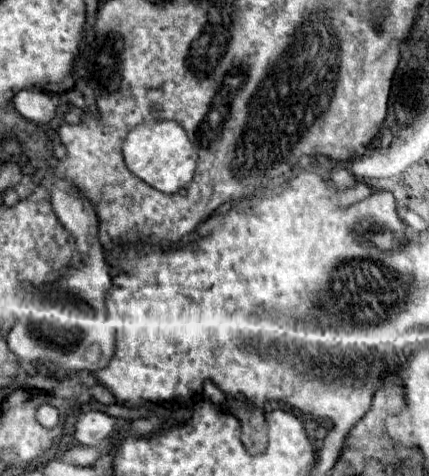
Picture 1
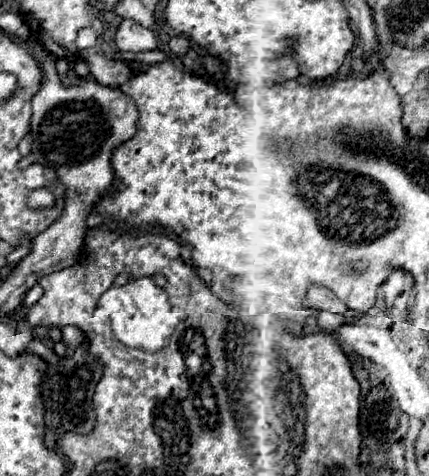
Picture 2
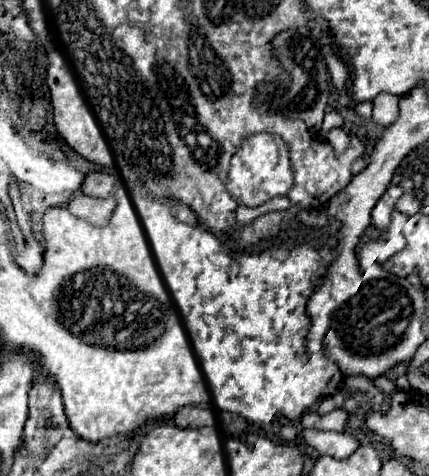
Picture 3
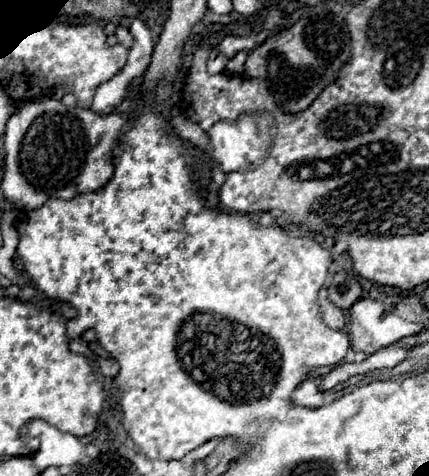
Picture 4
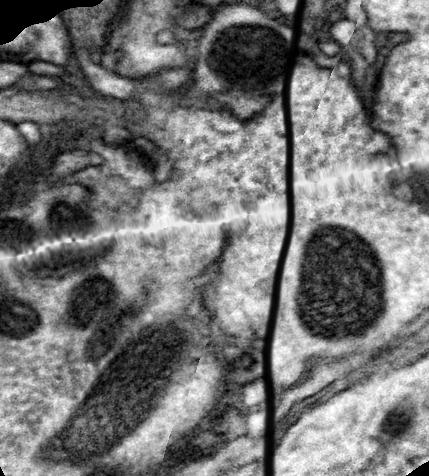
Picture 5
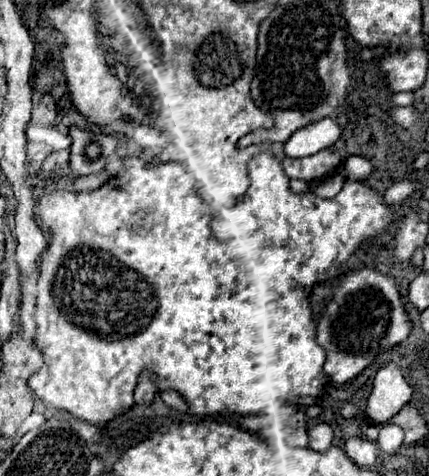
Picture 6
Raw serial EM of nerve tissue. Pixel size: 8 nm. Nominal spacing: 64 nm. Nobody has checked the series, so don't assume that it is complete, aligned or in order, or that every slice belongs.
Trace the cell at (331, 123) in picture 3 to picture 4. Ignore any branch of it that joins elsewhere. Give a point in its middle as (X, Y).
(234, 65)

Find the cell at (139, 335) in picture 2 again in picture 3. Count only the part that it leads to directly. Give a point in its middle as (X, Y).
(263, 168)

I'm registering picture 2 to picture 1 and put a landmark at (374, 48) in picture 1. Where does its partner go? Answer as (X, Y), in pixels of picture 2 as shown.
(335, 450)

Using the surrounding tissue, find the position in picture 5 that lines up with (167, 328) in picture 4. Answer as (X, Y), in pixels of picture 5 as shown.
(342, 221)

